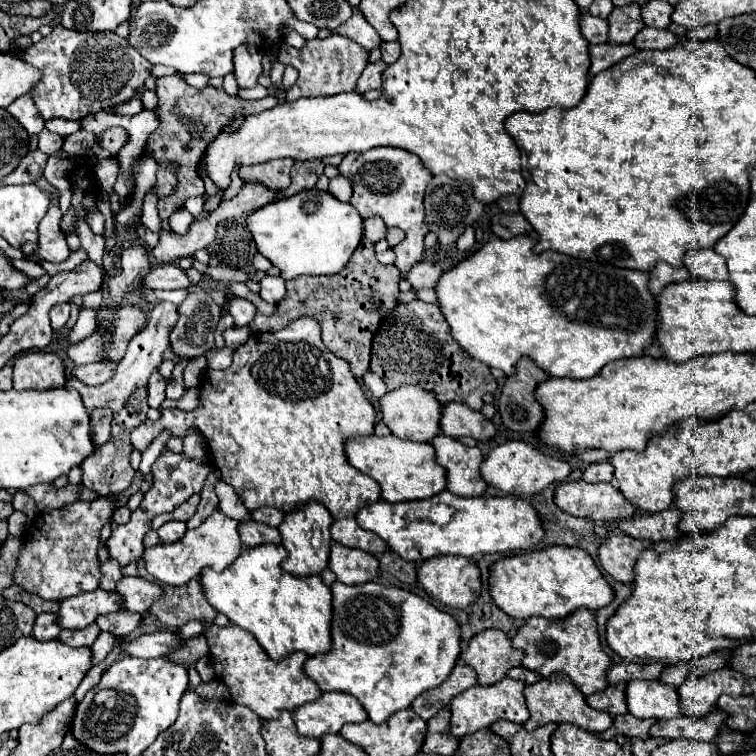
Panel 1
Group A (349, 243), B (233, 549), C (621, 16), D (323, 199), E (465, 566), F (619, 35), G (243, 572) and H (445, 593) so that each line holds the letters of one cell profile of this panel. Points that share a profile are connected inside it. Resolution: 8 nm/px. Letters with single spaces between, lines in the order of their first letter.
A D
B
C F
E H
G

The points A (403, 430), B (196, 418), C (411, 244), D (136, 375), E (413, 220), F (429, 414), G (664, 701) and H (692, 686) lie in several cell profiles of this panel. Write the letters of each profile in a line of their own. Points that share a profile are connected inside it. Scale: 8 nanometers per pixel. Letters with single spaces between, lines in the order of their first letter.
A F
B
C E
D
G
H

